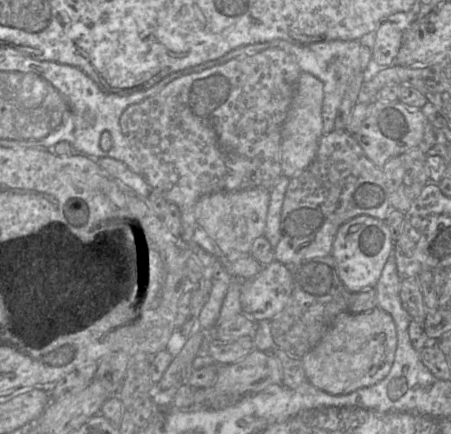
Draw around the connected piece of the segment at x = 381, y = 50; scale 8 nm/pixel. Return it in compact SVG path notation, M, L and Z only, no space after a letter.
M384 21L375 31L375 43L372 49L372 59L380 67L389 67L394 61L403 44L403 31L392 21Z

